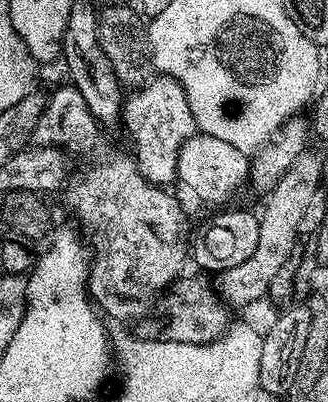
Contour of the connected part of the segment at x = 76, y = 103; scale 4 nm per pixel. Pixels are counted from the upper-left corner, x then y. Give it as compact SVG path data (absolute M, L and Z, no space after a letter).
M64 83L55 94L47 97L41 119L37 119L35 124L33 141L35 145L53 145L68 154L76 153L88 161L88 165L76 177L74 174L70 178L65 194L67 193L67 205L71 208L72 215L79 220L78 228L93 254L89 265L89 293L94 304L108 318L111 316L115 321L135 323L140 317L148 316L149 310L158 302L160 296L166 293L184 272L183 264L189 261L187 217L183 214L182 203L173 194L167 193L171 191L146 181L139 174L134 160L130 156L114 153L103 142L99 132L101 126L90 113L84 96L72 84Z

